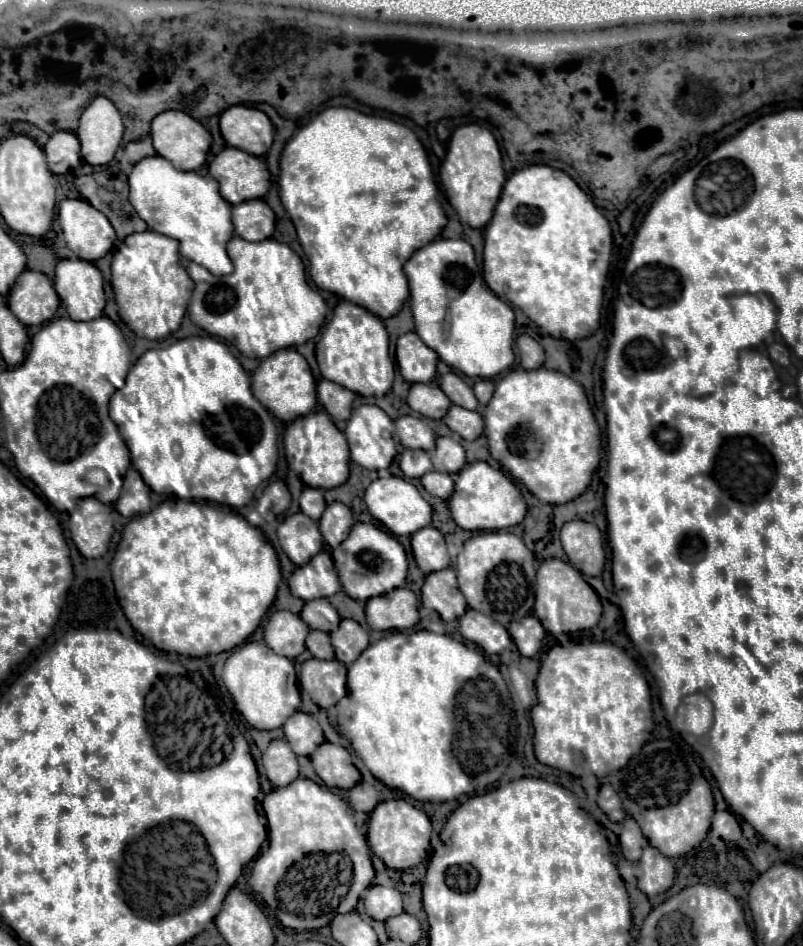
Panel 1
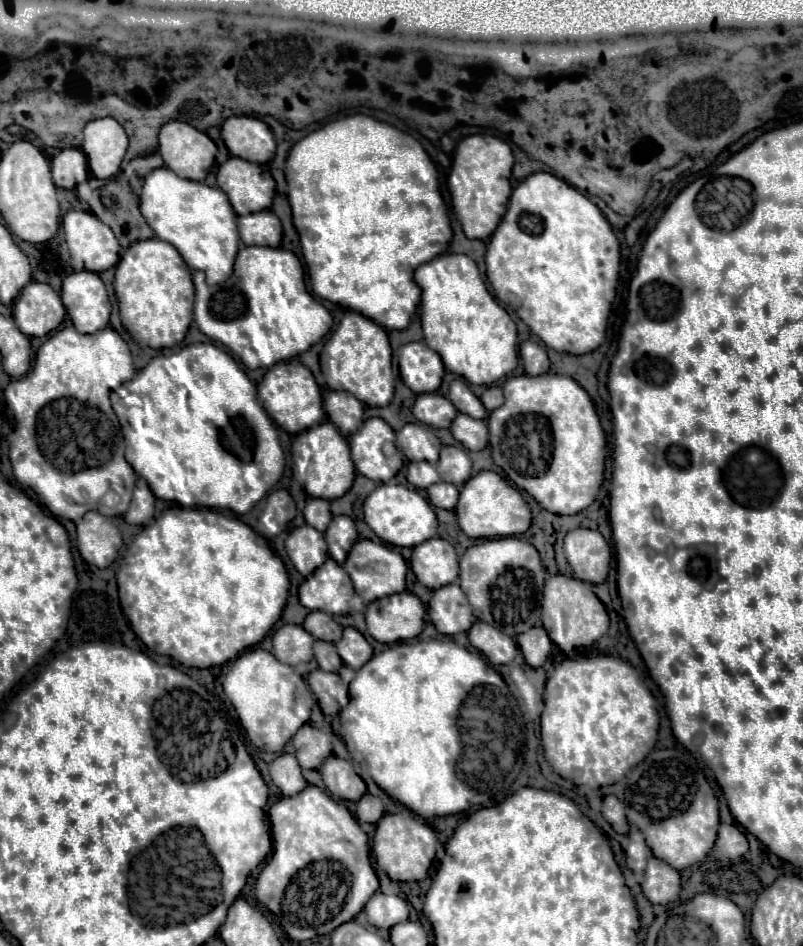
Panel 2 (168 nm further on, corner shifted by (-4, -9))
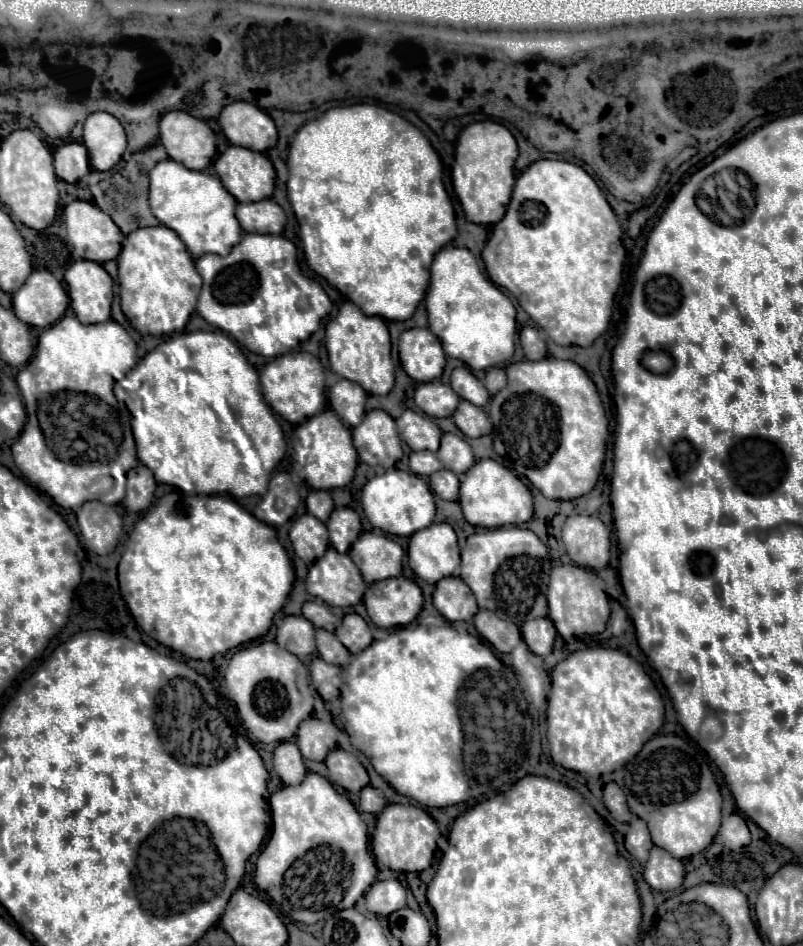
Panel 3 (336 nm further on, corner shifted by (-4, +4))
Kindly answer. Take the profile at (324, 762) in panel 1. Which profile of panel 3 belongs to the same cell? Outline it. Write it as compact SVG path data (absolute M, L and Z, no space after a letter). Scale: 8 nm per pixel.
M333 749L325 759L325 765L329 769L329 781L351 793L357 793L365 785L369 785L369 775L365 767L349 751Z

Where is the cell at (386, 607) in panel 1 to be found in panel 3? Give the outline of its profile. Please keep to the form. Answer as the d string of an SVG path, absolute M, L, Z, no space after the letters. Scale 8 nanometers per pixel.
M395 577L369 585L363 603L371 621L377 627L389 629L413 623L421 611L423 599L415 581L407 577Z

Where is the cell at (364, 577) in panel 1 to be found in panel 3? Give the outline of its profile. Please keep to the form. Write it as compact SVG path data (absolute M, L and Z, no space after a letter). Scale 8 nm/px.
M373 531L361 533L359 539L353 543L349 557L359 567L367 583L401 575L403 549L399 543L385 535L377 535Z

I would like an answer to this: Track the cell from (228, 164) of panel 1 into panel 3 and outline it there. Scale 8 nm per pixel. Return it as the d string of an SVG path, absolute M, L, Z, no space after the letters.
M229 145L227 151L217 157L215 171L217 171L223 187L241 203L261 201L261 199L267 199L273 195L275 169L263 153L257 153L257 151L251 151L245 147L237 147L237 145Z

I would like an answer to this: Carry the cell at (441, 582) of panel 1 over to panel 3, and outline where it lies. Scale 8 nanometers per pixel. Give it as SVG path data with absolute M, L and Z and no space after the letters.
M443 577L437 583L433 605L449 621L469 621L479 611L473 593L459 577Z

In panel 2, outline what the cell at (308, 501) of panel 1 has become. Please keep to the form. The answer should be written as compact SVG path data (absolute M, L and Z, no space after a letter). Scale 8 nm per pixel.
M311 498L303 510L305 520L309 526L313 526L319 532L325 532L333 514L329 510L329 502L327 500L319 500L319 498Z

